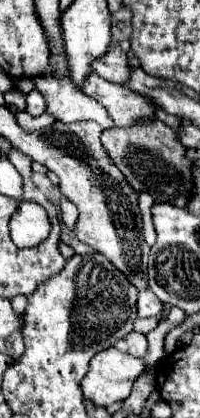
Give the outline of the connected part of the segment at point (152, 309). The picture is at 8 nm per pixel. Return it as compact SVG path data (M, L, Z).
M145 289L139 293L137 307L139 307L139 317L153 317L153 315L161 313L163 303L157 299L157 295L153 295L149 289Z

